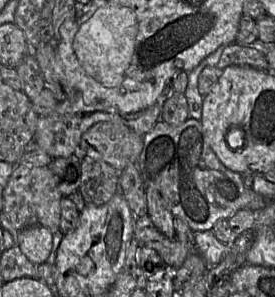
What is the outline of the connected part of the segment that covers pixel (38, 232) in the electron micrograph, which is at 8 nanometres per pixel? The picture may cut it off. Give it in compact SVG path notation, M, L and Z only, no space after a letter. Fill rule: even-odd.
M42 226L19 231L18 245L29 261L36 265L45 263L52 250L53 233Z

